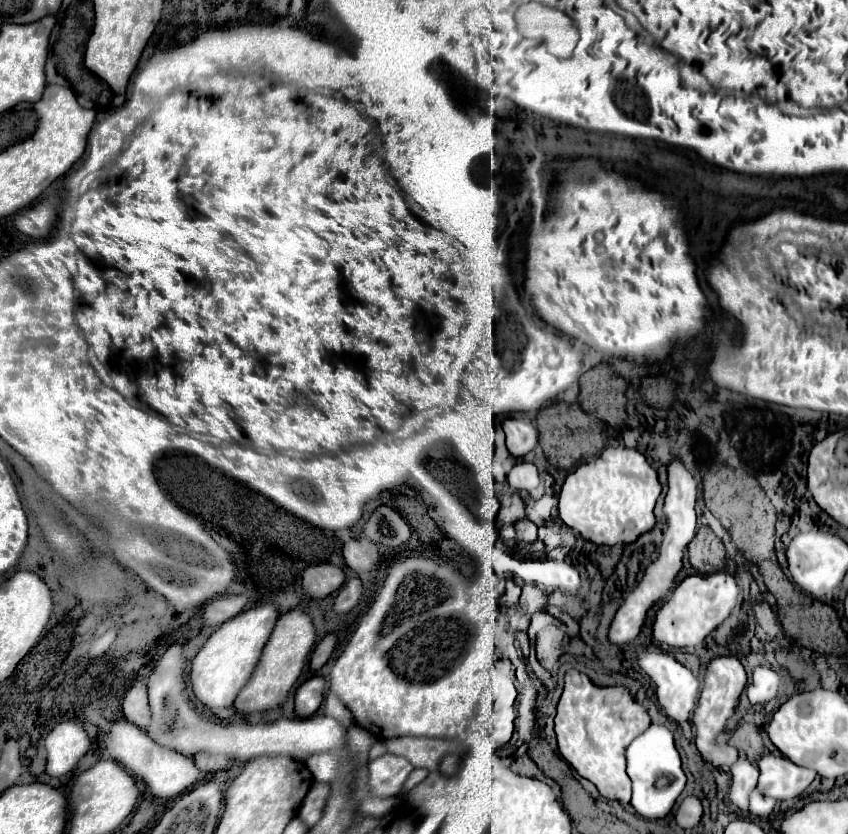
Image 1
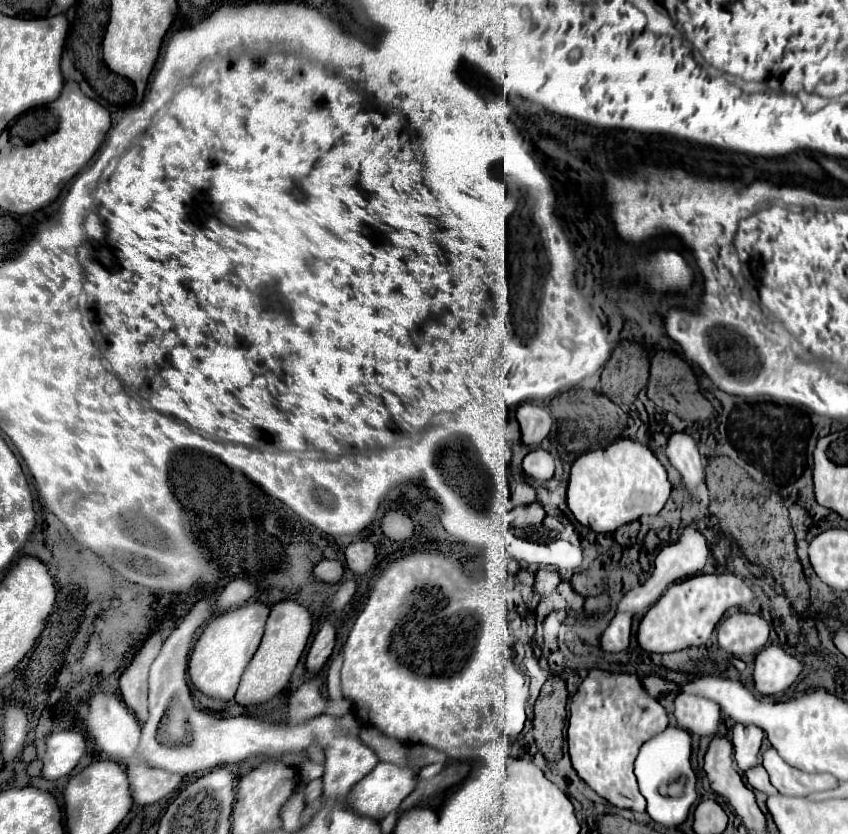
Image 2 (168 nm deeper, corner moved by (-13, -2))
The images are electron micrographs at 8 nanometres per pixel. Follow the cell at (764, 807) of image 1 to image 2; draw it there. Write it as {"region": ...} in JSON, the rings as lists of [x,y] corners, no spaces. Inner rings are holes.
{"region":[[[756,765],[754,769],[748,769],[748,771],[746,771],[746,779],[748,779],[748,783],[750,783],[754,789],[758,789],[758,791],[762,791],[762,793],[766,793],[766,795],[776,793],[776,789],[770,785],[768,773],[766,773],[766,769],[764,769],[762,765]]]}

